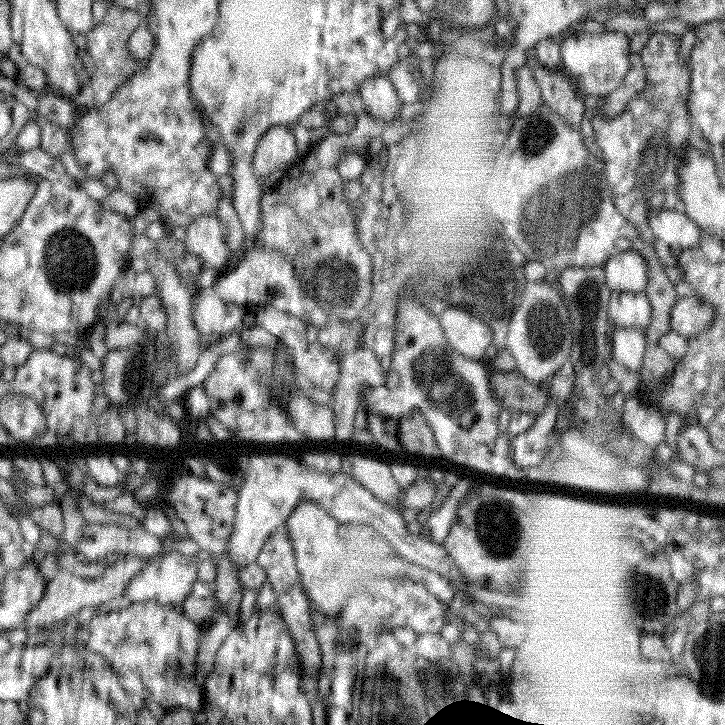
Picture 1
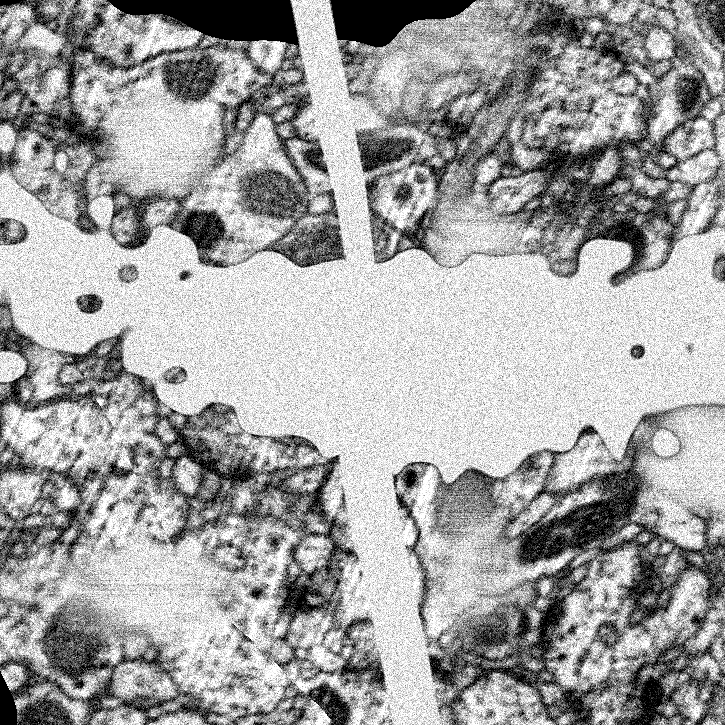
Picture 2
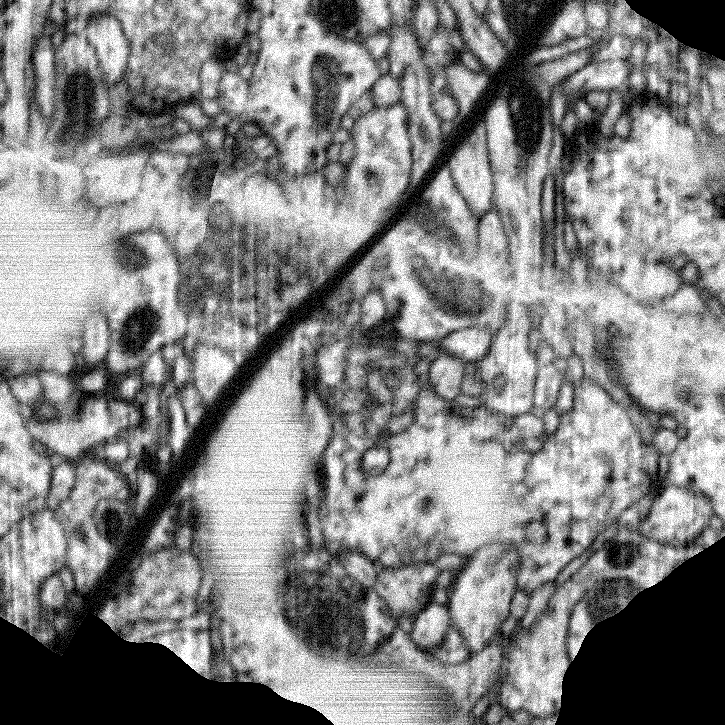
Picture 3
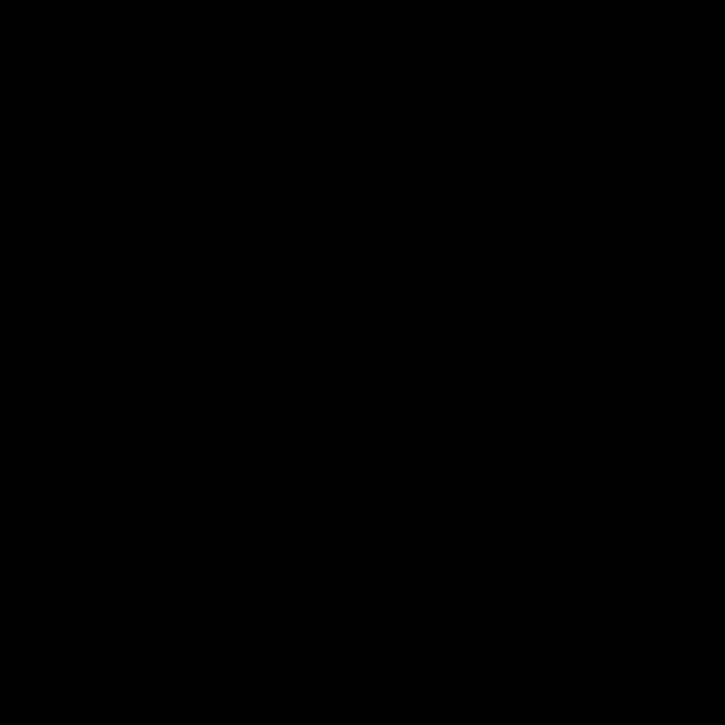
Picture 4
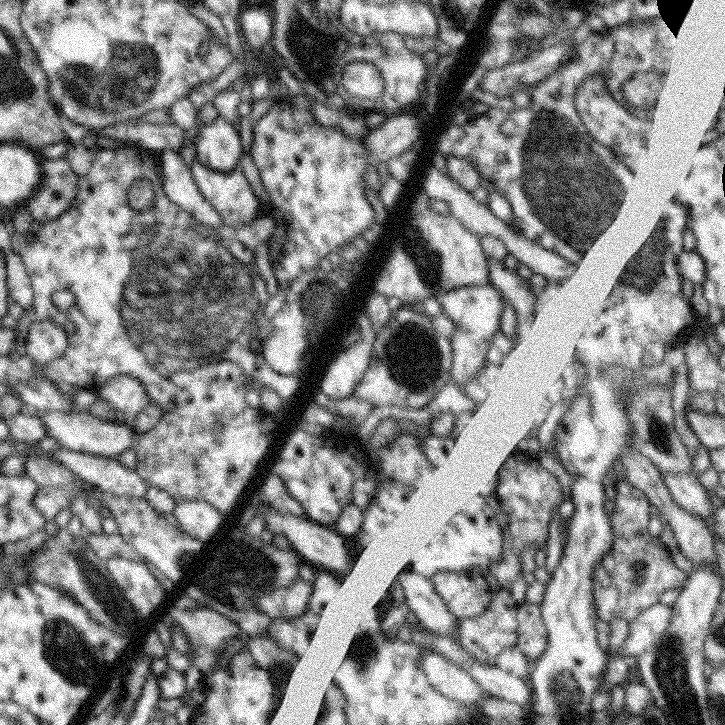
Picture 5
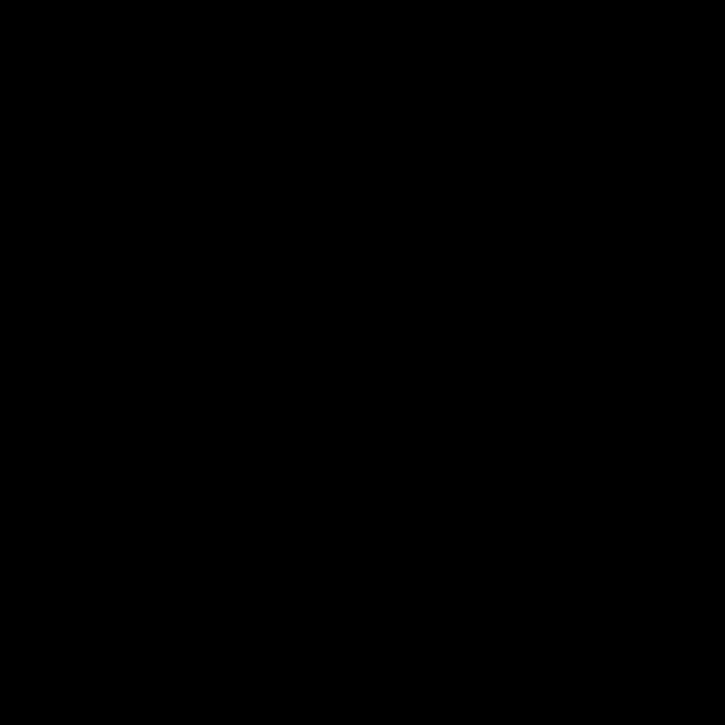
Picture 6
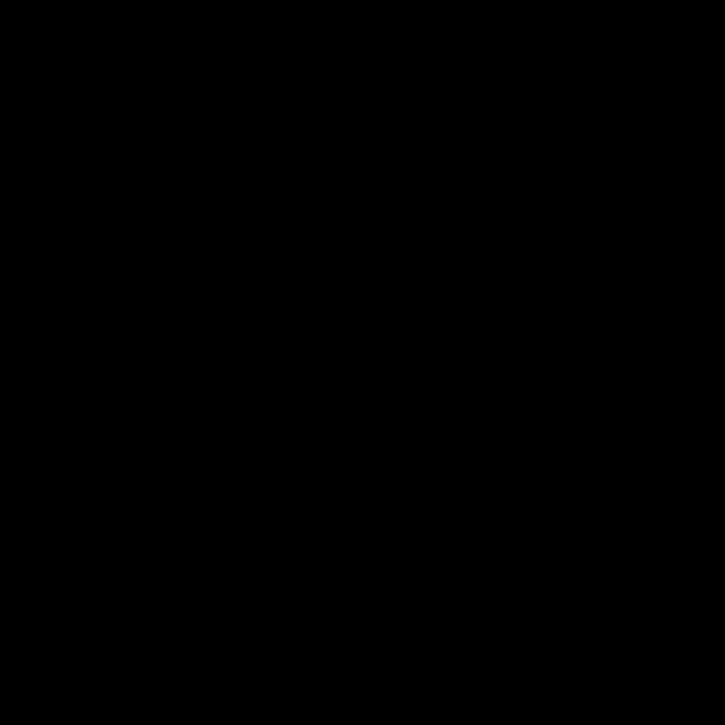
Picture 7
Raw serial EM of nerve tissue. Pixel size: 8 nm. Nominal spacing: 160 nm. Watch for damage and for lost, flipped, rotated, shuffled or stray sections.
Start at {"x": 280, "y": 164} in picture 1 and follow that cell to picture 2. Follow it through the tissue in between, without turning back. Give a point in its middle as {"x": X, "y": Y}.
{"x": 188, "y": 473}

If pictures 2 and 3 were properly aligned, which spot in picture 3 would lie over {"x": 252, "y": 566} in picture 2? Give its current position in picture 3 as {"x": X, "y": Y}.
{"x": 406, "y": 435}

